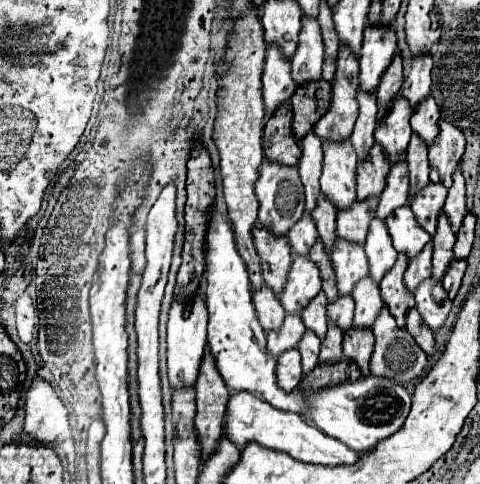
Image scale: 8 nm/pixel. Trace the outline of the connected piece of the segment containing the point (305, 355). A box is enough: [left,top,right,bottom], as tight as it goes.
[298,330,320,374]

